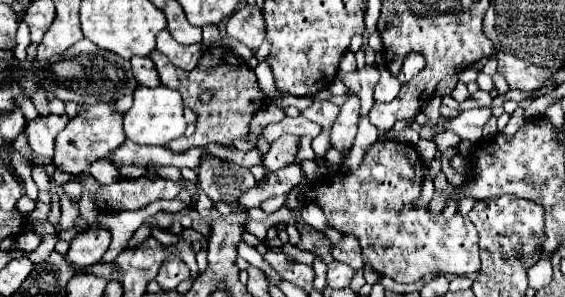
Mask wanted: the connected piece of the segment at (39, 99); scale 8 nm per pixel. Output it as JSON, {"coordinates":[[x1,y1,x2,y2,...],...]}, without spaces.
{"coordinates":[[36,86,36,92,34,92,34,98,32,98,38,114,48,114,48,100,46,100,46,90,42,90,42,86]]}

